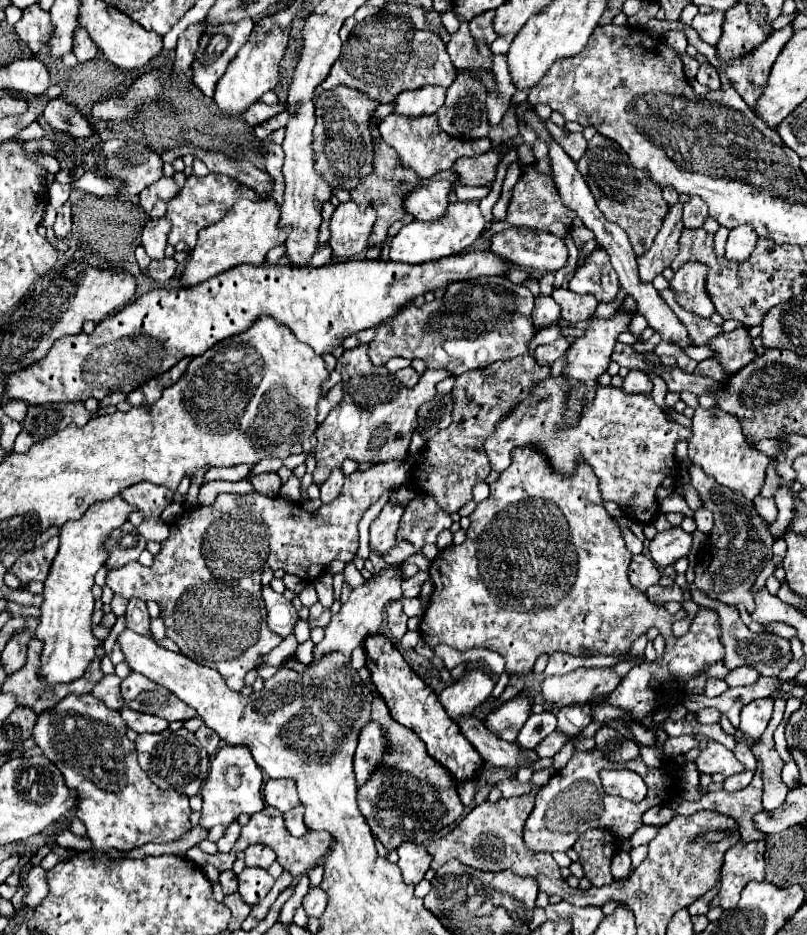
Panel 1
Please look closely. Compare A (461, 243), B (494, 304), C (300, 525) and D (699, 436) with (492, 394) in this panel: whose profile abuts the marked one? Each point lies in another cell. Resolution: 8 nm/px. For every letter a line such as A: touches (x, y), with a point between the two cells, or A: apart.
A: apart
B: touches (492, 362)
C: touches (407, 472)
D: apart

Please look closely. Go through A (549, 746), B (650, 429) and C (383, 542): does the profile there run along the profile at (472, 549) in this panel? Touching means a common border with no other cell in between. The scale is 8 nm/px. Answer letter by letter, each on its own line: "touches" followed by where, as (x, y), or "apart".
A: apart
B: touches (557, 472)
C: apart

